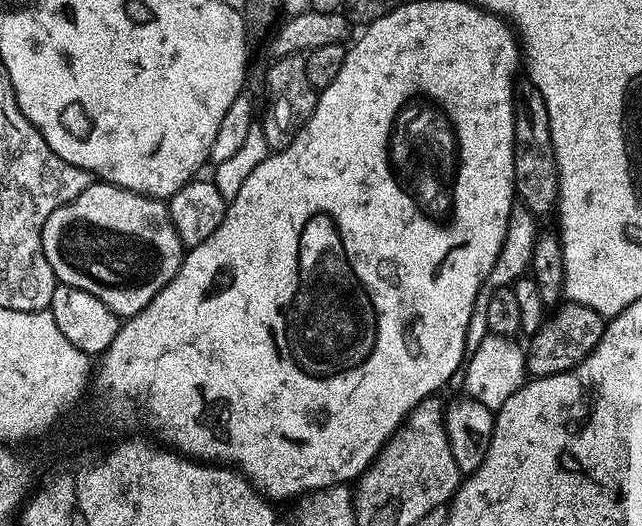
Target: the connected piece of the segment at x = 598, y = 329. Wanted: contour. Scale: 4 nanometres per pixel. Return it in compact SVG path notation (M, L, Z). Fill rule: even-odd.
M564 302L556 313L549 315L540 324L539 330L526 340L524 366L529 377L553 376L580 363L594 350L604 333L605 317L599 316L590 306Z

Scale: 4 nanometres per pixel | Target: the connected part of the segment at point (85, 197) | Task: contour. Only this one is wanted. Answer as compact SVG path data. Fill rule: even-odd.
M103 182L92 183L82 190L82 194L78 194L78 198L58 206L58 210L46 218L42 246L46 262L52 267L59 283L94 294L94 298L98 298L120 318L141 312L172 281L182 259L182 245L163 199L143 196L140 192Z

